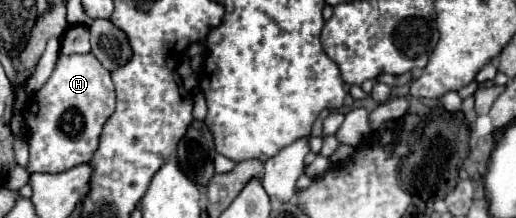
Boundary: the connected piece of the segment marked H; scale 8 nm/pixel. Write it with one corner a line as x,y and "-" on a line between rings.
61,55
49,81
25,103
21,115
29,131
29,173
61,173
87,163
97,151
105,119
115,109
115,87
109,71
91,55

